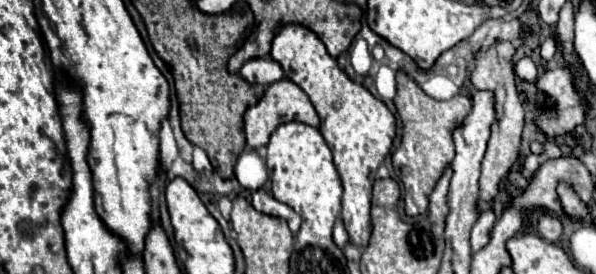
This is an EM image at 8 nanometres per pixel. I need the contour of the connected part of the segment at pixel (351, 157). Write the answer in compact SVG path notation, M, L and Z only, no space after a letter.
M284 25L272 41L270 57L278 61L284 75L294 81L310 97L320 117L320 133L332 149L334 163L342 177L342 219L350 235L350 241L366 247L372 223L370 223L370 193L376 179L376 171L392 149L396 135L396 119L390 109L376 99L366 87L354 83L340 67L334 57L326 51L320 37L302 25Z

